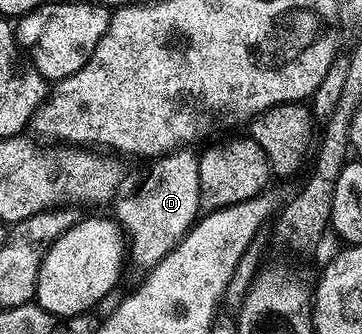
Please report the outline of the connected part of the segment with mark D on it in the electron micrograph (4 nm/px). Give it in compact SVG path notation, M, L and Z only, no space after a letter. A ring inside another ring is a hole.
M192 149L157 158L140 189L115 204L115 218L130 242L130 259L143 269L161 263L177 247L201 214L199 209L199 158Z

